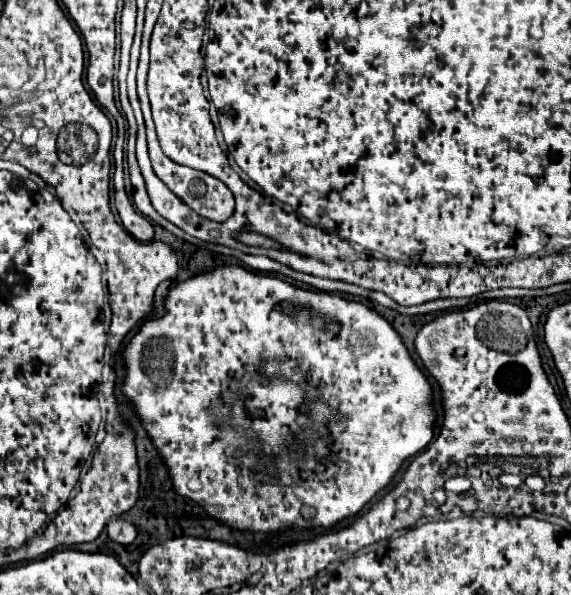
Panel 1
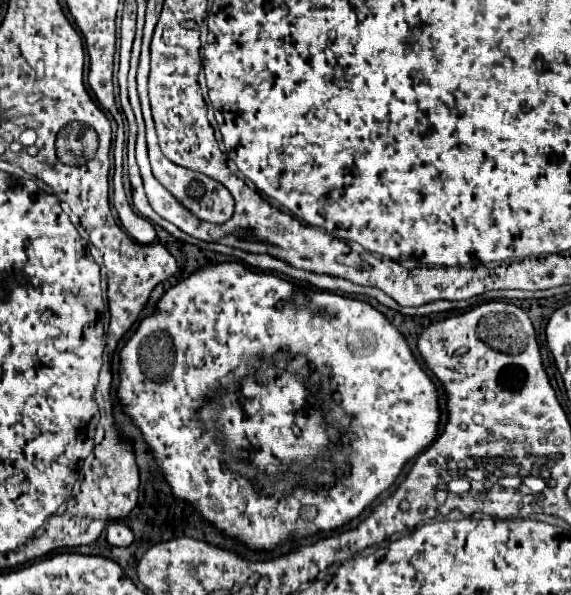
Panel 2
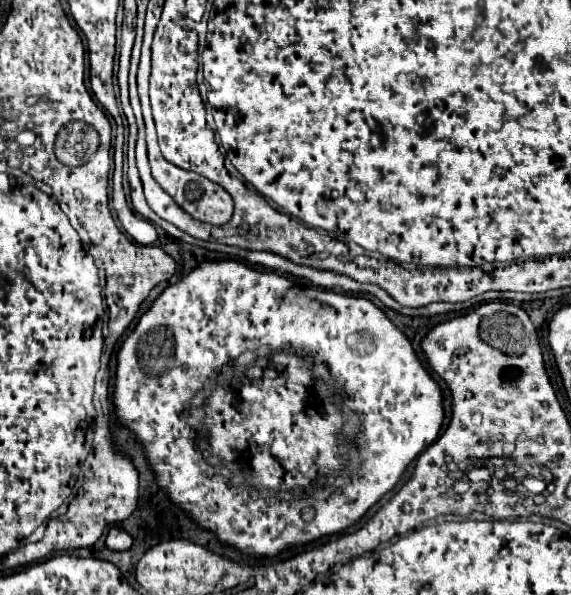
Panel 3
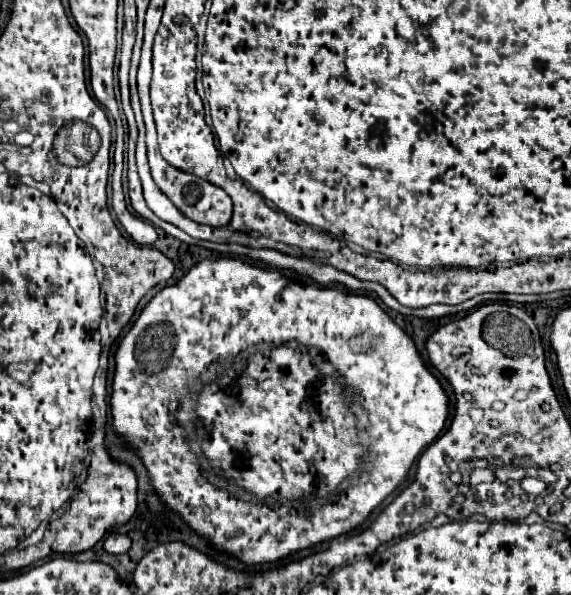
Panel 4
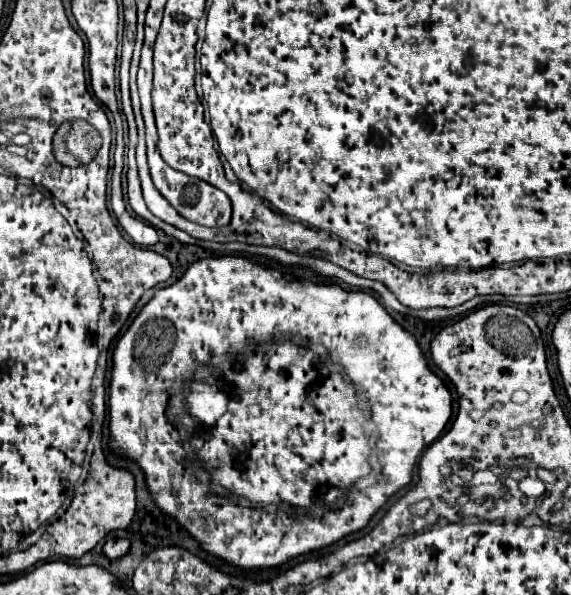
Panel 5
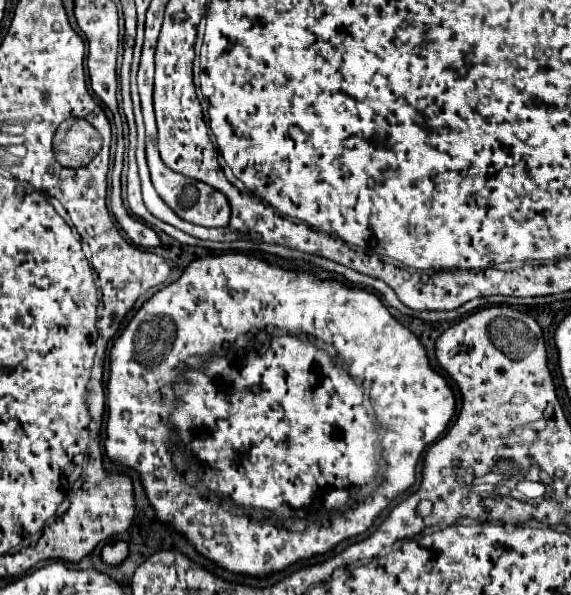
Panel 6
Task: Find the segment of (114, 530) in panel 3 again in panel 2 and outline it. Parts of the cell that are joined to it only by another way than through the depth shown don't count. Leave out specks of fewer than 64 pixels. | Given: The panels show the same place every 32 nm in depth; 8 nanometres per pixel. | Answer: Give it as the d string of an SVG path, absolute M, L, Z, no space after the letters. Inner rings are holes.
M126 522L108 524L106 532L108 532L106 538L108 538L108 542L110 542L112 546L122 546L122 548L126 548L126 546L130 546L130 544L134 542L134 532L132 532L132 528L130 528Z

